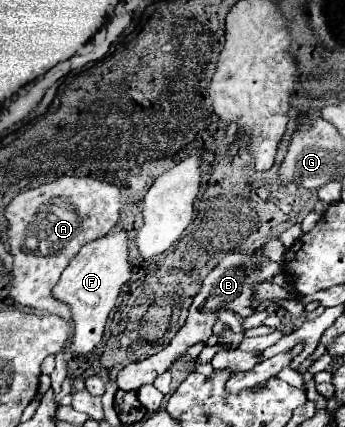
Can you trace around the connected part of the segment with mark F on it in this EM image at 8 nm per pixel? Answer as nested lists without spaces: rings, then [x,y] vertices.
[[[121,229],[101,239],[95,239],[93,243],[87,243],[77,253],[77,257],[65,267],[59,283],[53,287],[53,295],[57,301],[65,303],[71,309],[71,321],[75,329],[71,337],[73,357],[87,355],[99,345],[109,311],[115,307],[121,287],[123,283],[129,281],[129,277],[131,277],[131,263],[127,251],[127,233]]]

